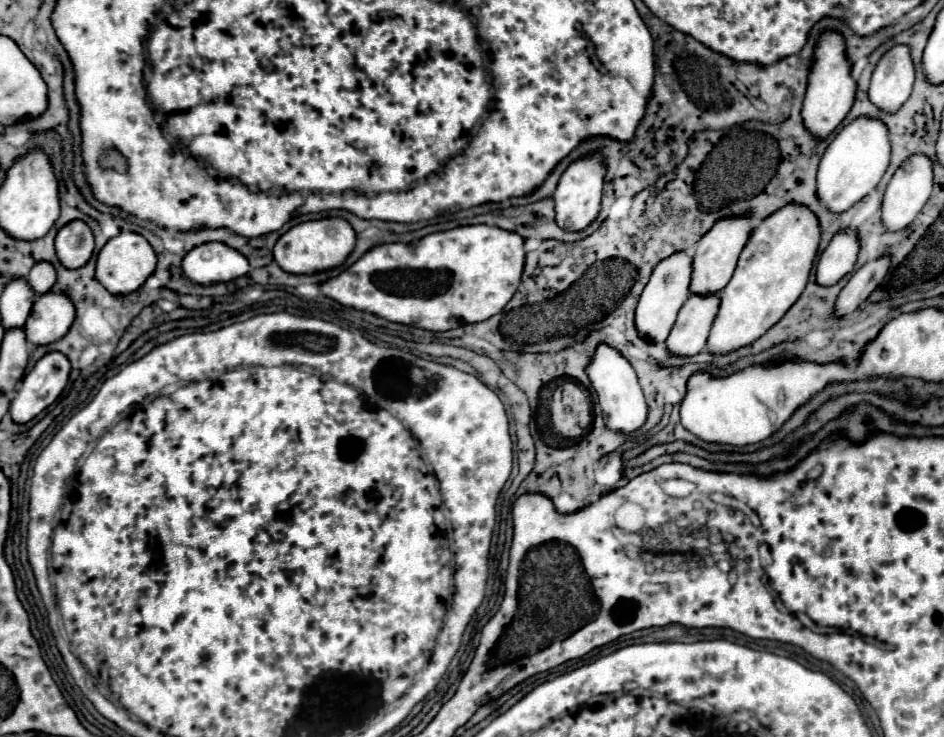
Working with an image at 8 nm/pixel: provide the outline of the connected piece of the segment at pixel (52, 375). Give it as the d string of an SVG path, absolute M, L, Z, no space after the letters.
M50 351L42 359L38 359L38 363L22 379L10 401L12 419L16 423L26 423L40 411L44 411L48 405L52 405L66 387L68 375L70 361L62 353Z

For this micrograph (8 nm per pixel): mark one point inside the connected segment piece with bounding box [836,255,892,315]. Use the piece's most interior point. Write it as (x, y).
(866, 279)

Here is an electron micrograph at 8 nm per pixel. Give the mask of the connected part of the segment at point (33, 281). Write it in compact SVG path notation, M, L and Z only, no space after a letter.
M38 261L38 263L30 269L30 273L28 273L26 279L28 279L30 287L32 287L38 295L42 295L42 293L46 293L46 291L52 289L52 285L54 285L54 281L56 281L56 271L54 271L52 263L48 263L48 261Z

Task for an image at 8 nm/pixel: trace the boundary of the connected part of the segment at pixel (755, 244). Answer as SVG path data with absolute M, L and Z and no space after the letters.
M788 203L760 221L740 253L736 271L720 293L720 311L708 339L708 351L728 353L750 345L776 325L802 295L820 245L818 217L798 203Z

